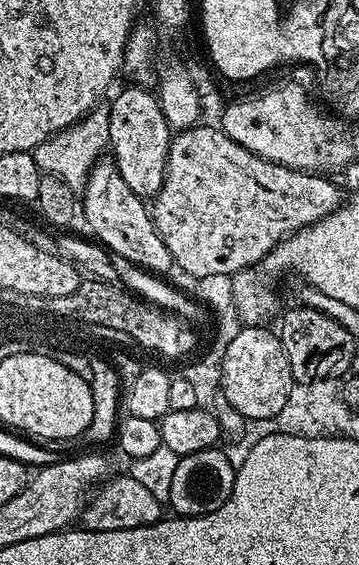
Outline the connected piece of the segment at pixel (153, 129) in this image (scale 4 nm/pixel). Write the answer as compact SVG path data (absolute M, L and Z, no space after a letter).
M124 88L108 104L110 110L110 155L126 186L141 198L155 197L166 174L173 129L168 127L159 99L144 88Z

